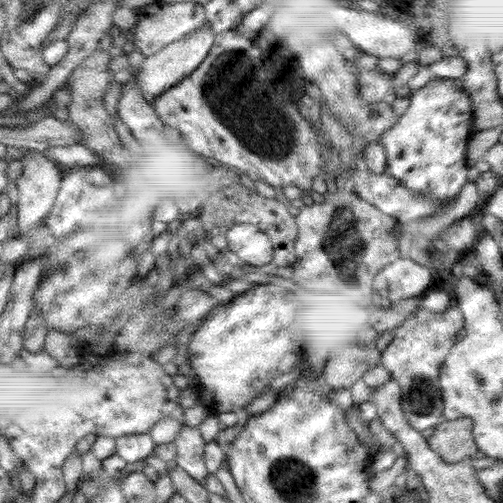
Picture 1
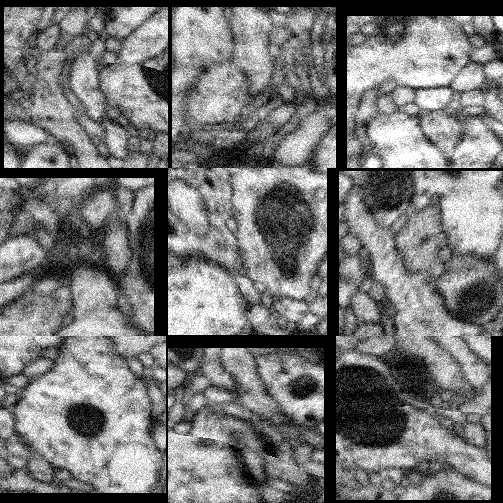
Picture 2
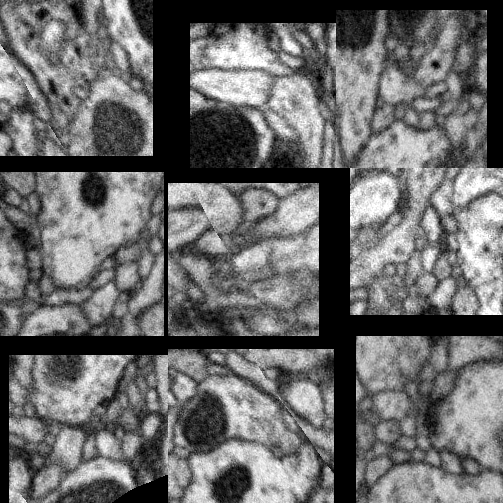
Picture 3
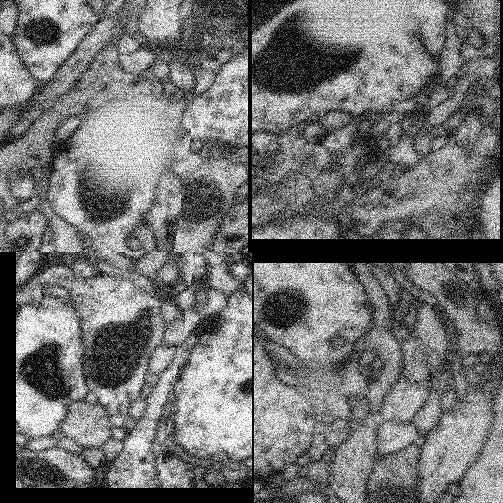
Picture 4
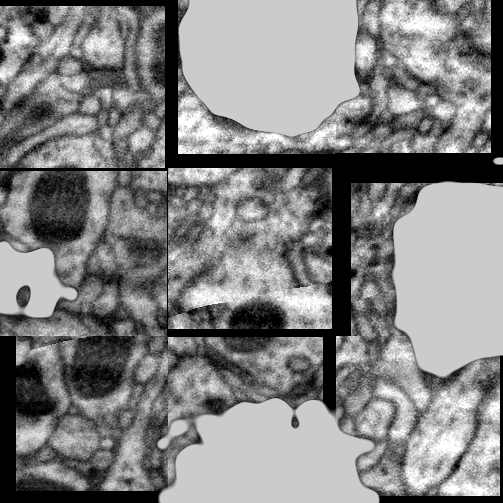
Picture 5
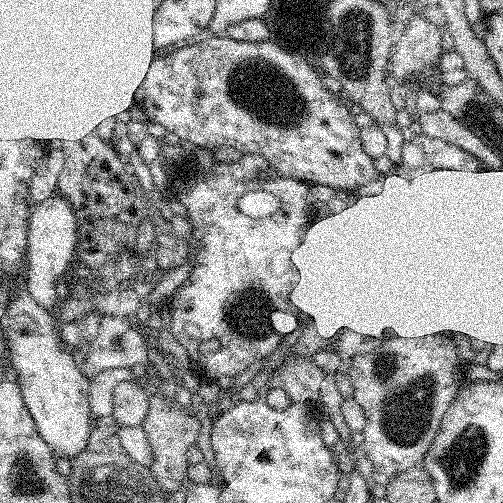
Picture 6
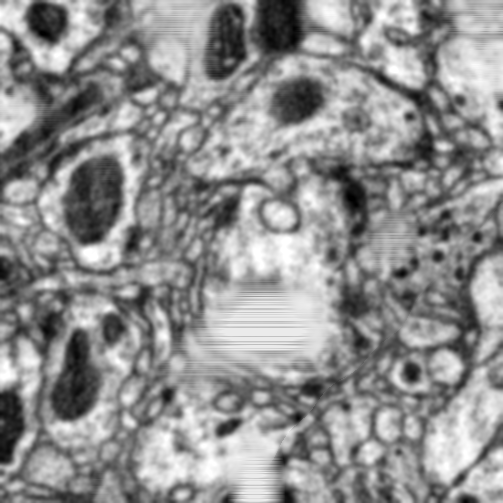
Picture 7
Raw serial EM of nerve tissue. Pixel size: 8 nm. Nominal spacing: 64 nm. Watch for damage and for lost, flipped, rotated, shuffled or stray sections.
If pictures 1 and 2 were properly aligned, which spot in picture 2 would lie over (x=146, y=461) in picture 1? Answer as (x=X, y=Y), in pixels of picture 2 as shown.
(x=443, y=106)

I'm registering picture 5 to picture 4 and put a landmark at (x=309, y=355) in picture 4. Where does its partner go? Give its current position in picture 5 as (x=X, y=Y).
(x=272, y=380)

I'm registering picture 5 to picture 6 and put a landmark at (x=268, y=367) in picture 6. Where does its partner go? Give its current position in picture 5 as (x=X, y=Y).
(x=227, y=373)

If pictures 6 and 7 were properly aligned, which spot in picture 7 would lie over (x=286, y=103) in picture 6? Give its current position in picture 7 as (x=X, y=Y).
(x=277, y=105)

